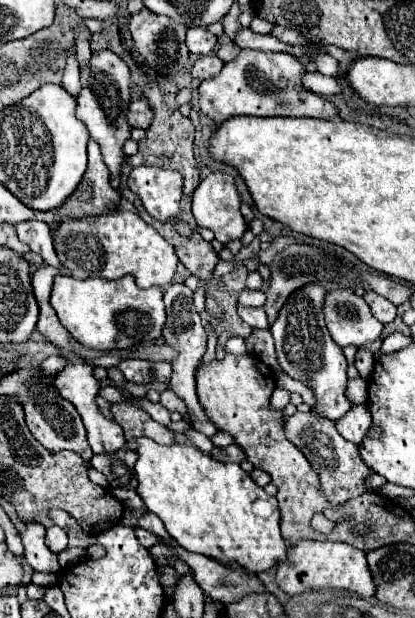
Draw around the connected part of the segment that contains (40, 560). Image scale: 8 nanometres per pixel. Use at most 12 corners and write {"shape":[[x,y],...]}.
{"shape":[[26,522],[18,532],[24,560],[38,572],[58,572],[58,556],[44,544],[46,528]]}

